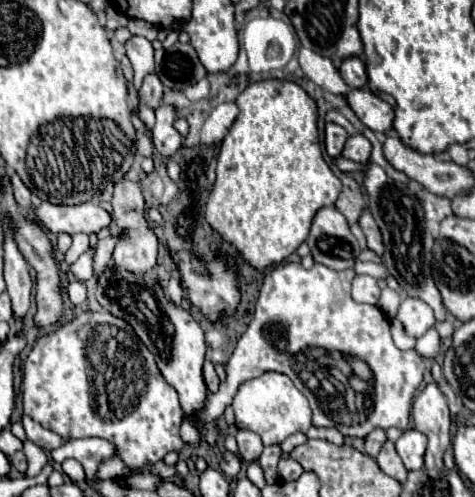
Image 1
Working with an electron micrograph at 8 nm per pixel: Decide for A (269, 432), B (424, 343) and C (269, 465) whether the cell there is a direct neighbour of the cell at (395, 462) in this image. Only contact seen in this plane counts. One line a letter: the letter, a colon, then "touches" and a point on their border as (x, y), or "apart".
A: apart
B: apart
C: apart

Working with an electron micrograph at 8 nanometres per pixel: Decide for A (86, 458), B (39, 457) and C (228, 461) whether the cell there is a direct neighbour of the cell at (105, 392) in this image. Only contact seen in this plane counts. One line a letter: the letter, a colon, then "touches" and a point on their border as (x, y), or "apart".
A: touches (97, 437)
B: apart
C: apart

